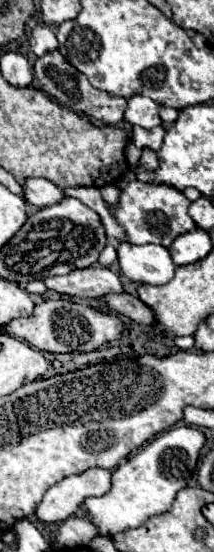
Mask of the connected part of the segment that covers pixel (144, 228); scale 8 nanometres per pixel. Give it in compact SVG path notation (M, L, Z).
M129 181L129 185L123 189L121 205L119 207L109 207L109 211L125 227L129 243L133 243L133 245L157 243L157 245L169 247L175 241L175 237L197 229L195 221L187 213L189 205L191 205L191 201L181 191L177 191L173 187Z

